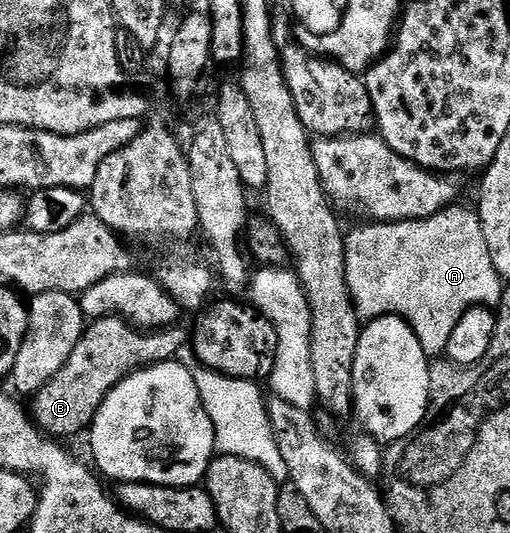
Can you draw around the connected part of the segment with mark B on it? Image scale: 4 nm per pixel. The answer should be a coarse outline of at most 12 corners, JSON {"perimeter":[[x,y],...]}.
{"perimeter":[[117,315],[85,327],[66,366],[31,397],[49,438],[87,433],[141,368],[176,360],[180,326]]}

